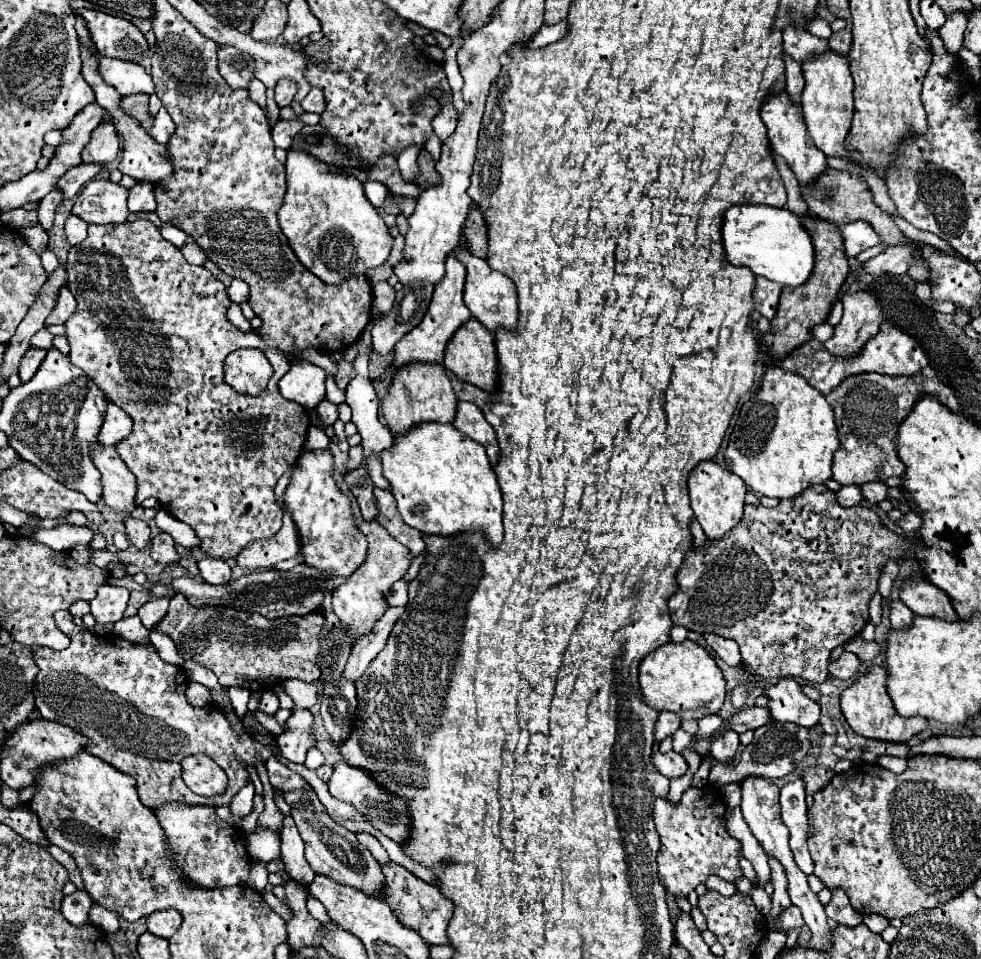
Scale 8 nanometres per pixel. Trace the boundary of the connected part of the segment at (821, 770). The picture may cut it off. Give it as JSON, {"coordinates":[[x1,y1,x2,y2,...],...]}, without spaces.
{"coordinates":[[824,765,806,767,806,769,800,773,800,779,804,781,804,791,806,791,806,795,812,795,812,793,820,791,822,787,826,787,832,777,834,777,834,769,828,769,828,767,824,767]]}

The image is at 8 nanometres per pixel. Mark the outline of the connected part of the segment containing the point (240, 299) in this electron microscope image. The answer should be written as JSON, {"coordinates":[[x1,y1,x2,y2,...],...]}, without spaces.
{"coordinates":[[235,278,234,281,227,287,227,294,232,302,241,304,248,300,249,287,248,284,239,278]]}

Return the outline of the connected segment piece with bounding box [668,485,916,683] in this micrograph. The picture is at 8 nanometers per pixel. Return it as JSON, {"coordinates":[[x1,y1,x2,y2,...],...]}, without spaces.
{"coordinates":[[812,485,812,489,806,489,804,493,800,493,800,497,792,497,792,501,780,501,780,505,774,507,774,509,766,509,766,507,762,507,762,505,746,505,746,507,744,507,744,517,740,519,740,523,736,525,736,529,732,529,732,533,728,533,728,537,724,537,724,539,720,539,720,541,706,541,702,549,690,549,690,551,684,555,684,563,682,563,680,571,676,573,676,585,678,585,678,589,676,589,676,593,668,599,670,619,672,619,674,625,682,625,682,627,686,627,688,631,696,631,696,633,702,633,702,635,704,635,704,633,716,633,716,635,720,635,720,637,734,639,734,641,740,645,740,651,742,651,742,665,744,665,744,669,748,669,750,673,754,673,754,675,758,675,758,677,764,677,764,679,794,677,794,679,804,679,804,681,810,681,810,683,824,683,824,681,828,679,828,657,830,657,832,649,836,649,836,647,844,645,848,639,856,637,856,635,862,631,862,627,868,623,868,603,870,603,872,595,878,591,878,575,880,575,880,569,884,567,884,563,886,563,888,559,894,559,894,561,896,561,896,559,900,559,902,555,910,555,912,561,914,561,914,565,916,565,916,559,914,559,914,547,916,547,916,539,914,539,914,537,902,539,902,537,898,537,896,533,888,531,888,529,878,521,878,515,876,515,872,509,862,507,862,505,842,507,842,505,838,505,838,501,836,501,836,497,834,497,834,491,830,491,826,485]]}

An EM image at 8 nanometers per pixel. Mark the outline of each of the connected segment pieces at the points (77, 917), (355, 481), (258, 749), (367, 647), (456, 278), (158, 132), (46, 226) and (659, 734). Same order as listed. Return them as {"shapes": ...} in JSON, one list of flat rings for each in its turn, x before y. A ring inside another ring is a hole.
{"shapes":[[[76,889,72,895,64,897,62,913,70,923,82,925,88,919,88,911,90,911,92,903,94,903,92,897,84,889]],[[364,465,352,473,346,473,346,483,350,485,358,505,360,505,360,513,362,513,362,519,374,519,376,515,376,505,374,505,374,495,372,495,372,489,374,489,374,483,370,481,370,477,366,475,366,469]],[[58,611,54,615,54,621,58,629,72,639,72,643,64,651,52,651,52,649,34,651,34,661,40,669,32,687,32,693,36,697,36,709,44,719,68,725,76,733,88,737,88,753,110,763,120,773,134,777,138,799,146,807,156,809,168,801,180,801,186,805,210,805,210,807,230,805,232,797,250,781,248,769,250,767,256,769,258,761,266,763,274,755,272,747,256,741,252,733,238,735,228,723,224,711,218,709,216,705,192,707,186,701,188,677,184,669,180,665,164,663,158,657,156,649,152,647,152,643,130,643,112,633,94,635,74,625,70,611],[194,753,208,753,214,761,226,767,226,775,228,775,226,793,216,795,216,797,200,797,184,785,180,777,182,775,180,761]],[[404,607,402,609,388,609,384,619,380,619,380,623,374,625,372,633,366,633,366,637,360,637,360,641,356,641,356,645,354,645,352,653,350,653,348,665,346,665,346,677,350,681,356,681,356,677,360,677,366,671,368,663,386,645,390,629,392,629,392,625,396,623,396,619,402,613,404,613]],[[450,253,448,261,446,261,446,275,444,275,444,281,440,281,440,285,436,285,436,291,434,291,434,297,432,297,432,303,424,315,424,319,420,321,420,325,416,325,416,329,412,329,412,333,408,333,408,337,400,339,400,343,396,345,394,353,394,365,388,369,390,375,410,363,410,361,426,361,426,363,442,363,444,361,444,351,446,351,446,345,450,341,450,337,454,335,454,331,468,321,468,307,464,305,464,299,462,299,462,293,464,293,464,281,466,281,466,271,464,271,464,265,460,261,456,261,454,253]],[[162,107,162,109,158,111,158,115,154,117,154,121,152,121,150,135,154,137,154,141,156,141,156,143,162,143,162,145,166,145,172,133,174,133,174,121,170,119,168,111]],[[54,189,50,191,42,201,40,201,40,209,38,209,38,223,42,225,42,229,46,233,50,233,52,229,52,221,54,221,54,213,56,213,56,207,60,205,60,191]],[[660,713,658,723,656,723,656,743,662,743,666,737,670,737,678,727,680,727,680,717,676,717,674,713]]]}

